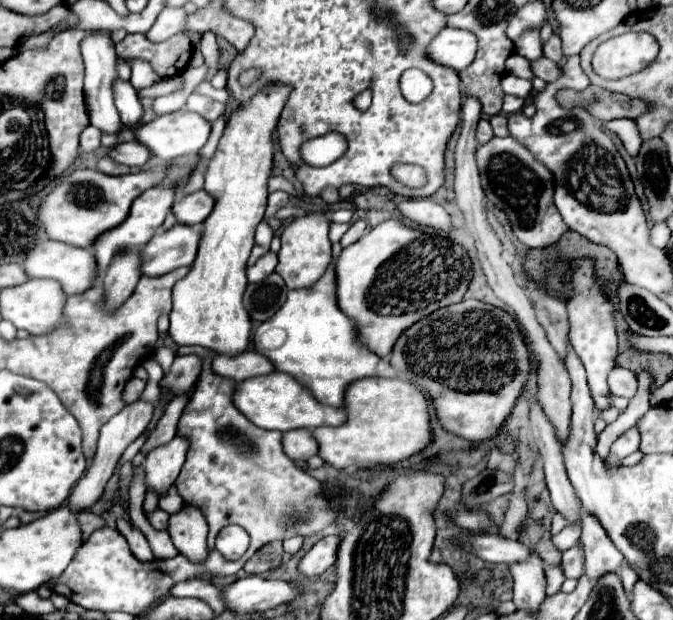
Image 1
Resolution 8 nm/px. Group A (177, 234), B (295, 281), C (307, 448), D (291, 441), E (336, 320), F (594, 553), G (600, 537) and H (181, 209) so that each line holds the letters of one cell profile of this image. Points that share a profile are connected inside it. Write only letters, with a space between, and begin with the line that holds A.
A
B
C D
E
F G
H

